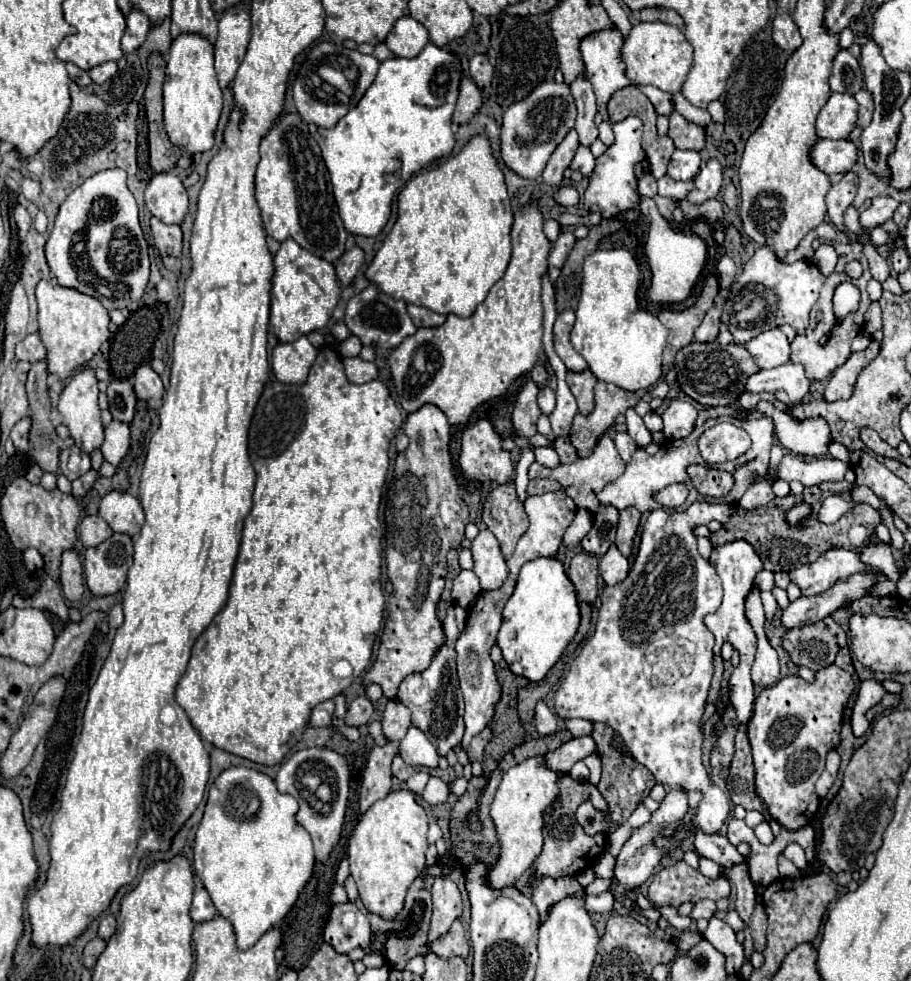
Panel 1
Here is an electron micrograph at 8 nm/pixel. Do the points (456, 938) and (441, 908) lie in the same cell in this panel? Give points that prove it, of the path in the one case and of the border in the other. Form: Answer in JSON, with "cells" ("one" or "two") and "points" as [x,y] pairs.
{"cells":"two","points":[[429,947],[436,940],[444,936],[444,934],[447,934],[452,924],[459,920]]}

